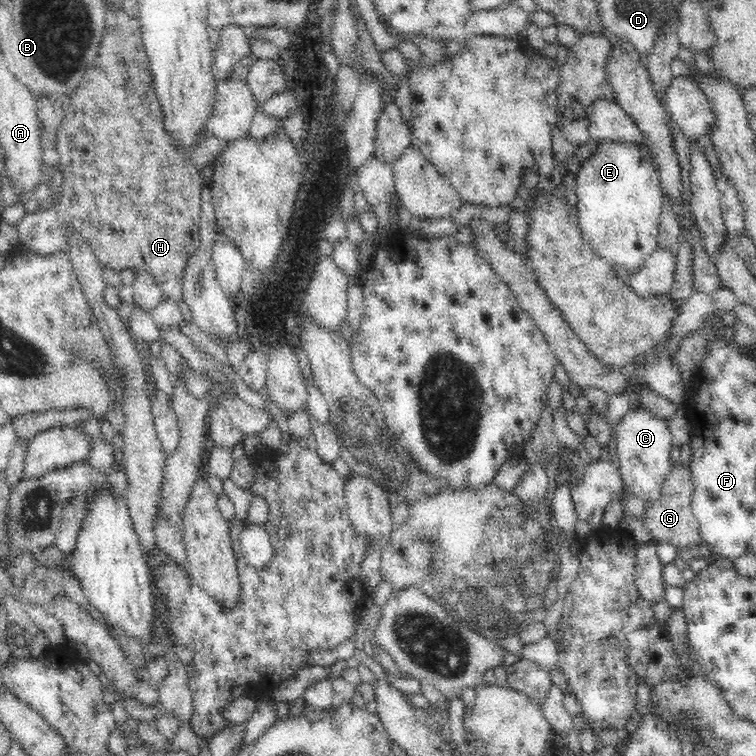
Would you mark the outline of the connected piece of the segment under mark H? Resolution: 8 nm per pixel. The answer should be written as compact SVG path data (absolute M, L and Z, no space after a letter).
M108 5L106 13L105 29L101 39L100 47L97 51L97 56L92 64L88 65L86 74L78 88L73 90L70 97L70 102L65 108L65 115L57 128L57 151L61 160L60 171L63 174L62 190L58 198L52 202L50 209L42 209L33 213L26 213L24 218L15 226L18 231L19 249L31 251L40 255L52 254L70 254L70 246L73 241L86 242L94 252L96 259L102 266L112 268L114 272L120 272L130 269L133 272L137 270L146 270L147 274L155 280L156 285L161 291L162 298L176 302L184 301L184 282L186 282L186 266L190 262L190 258L196 253L200 244L200 192L203 189L202 174L197 172L191 164L183 162L182 153L170 142L170 137L166 134L164 122L164 113L161 109L160 101L158 100L155 91L155 82L151 73L149 58L147 57L146 47L142 38L141 22L139 17L134 18L129 15L123 8L118 6Z

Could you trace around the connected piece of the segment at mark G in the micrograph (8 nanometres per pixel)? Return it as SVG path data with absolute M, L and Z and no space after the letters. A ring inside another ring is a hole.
M688 464L673 465L657 501L645 505L644 524L655 542L668 542L677 549L700 547L704 544L700 535L700 525L694 516L691 504L694 492L693 474Z

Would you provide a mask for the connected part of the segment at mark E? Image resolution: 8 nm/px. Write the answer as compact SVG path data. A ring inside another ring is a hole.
M599 142L592 157L585 160L575 176L576 196L578 197L578 220L580 230L590 240L592 247L608 263L626 267L630 275L638 271L644 260L657 250L658 227L661 214L663 190L658 171L652 157L644 149L622 143L606 144Z

